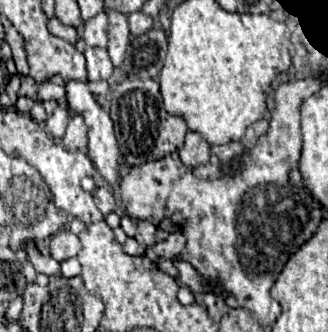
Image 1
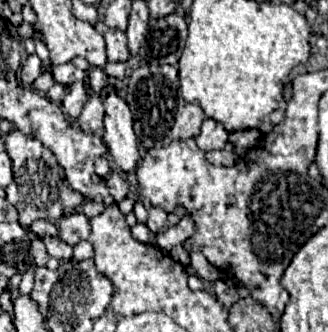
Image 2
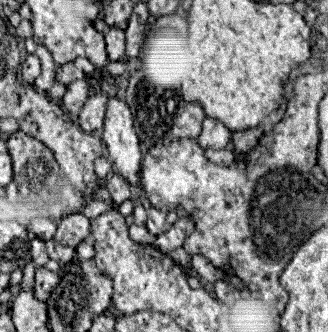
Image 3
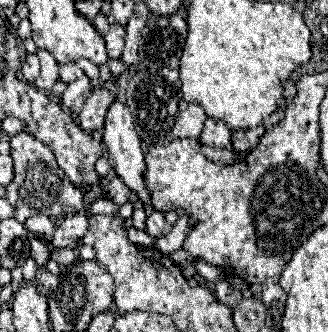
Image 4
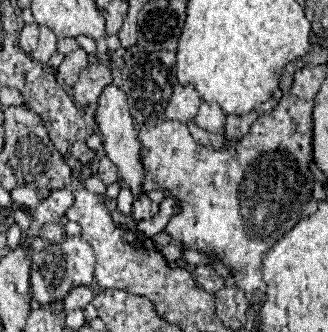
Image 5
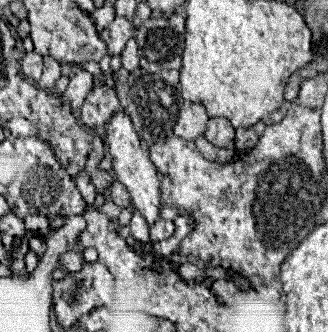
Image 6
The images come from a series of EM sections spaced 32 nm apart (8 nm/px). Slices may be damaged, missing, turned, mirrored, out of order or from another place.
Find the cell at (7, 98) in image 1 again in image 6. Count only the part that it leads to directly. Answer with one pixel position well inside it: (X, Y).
(32, 66)

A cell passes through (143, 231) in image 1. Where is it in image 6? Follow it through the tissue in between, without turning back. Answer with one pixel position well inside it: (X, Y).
(162, 231)

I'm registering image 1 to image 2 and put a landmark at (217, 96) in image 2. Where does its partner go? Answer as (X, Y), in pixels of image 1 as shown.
(200, 108)

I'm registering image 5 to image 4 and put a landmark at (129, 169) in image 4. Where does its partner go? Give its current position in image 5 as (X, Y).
(119, 147)

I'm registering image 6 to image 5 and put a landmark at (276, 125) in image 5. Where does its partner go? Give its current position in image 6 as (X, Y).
(284, 135)

